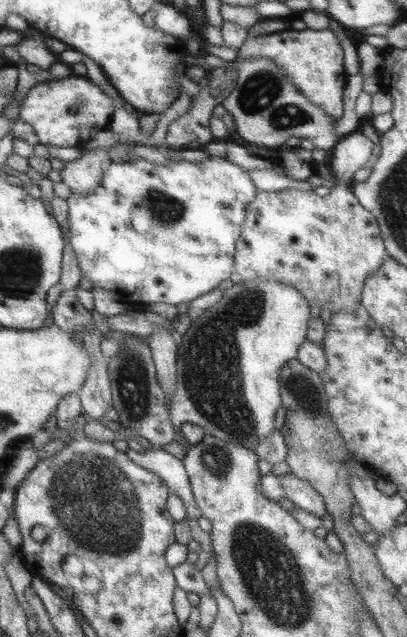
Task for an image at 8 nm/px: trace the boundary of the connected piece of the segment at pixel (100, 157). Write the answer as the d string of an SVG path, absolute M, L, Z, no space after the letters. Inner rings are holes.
M94 149L82 154L76 162L65 163L60 172L62 181L72 191L71 195L88 196L92 195L92 191L96 191L103 181L103 169L109 160L108 149Z

